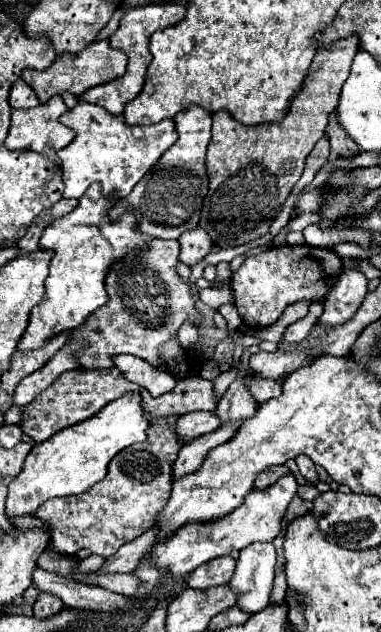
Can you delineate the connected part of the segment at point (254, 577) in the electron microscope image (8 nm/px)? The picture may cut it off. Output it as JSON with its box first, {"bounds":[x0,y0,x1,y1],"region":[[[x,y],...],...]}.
{"bounds":[229,543,277,613],"region":[[[253,543],[241,549],[237,569],[229,581],[237,595],[237,607],[245,613],[257,613],[269,607],[277,553],[273,543]]]}

